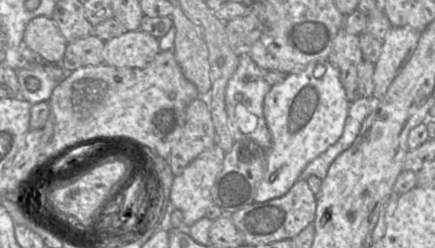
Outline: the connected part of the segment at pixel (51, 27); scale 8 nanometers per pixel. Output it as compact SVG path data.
M46 16L29 21L23 35L23 44L47 63L60 64L67 43L54 20Z

